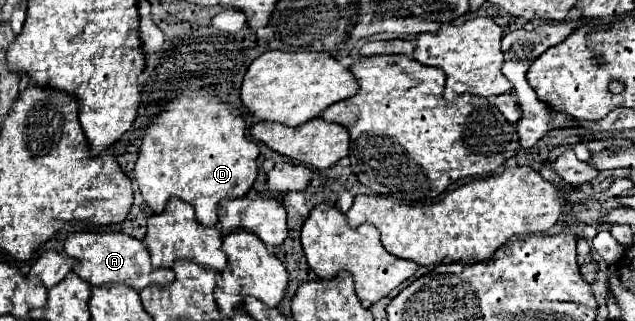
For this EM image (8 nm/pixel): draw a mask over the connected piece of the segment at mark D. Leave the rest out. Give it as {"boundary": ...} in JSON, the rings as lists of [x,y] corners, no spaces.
{"boundary":[[[185,87],[151,121],[143,135],[135,163],[135,179],[147,205],[161,213],[171,197],[193,205],[205,227],[217,223],[217,203],[225,197],[243,197],[257,179],[259,147],[245,135],[241,111],[221,101],[213,87]]]}

